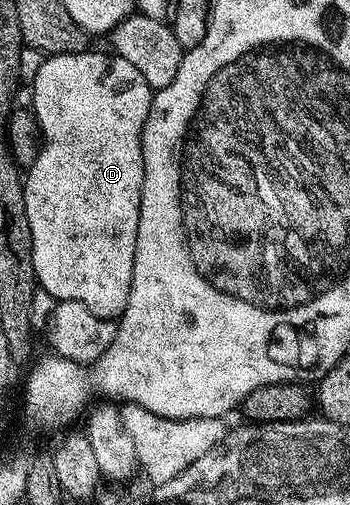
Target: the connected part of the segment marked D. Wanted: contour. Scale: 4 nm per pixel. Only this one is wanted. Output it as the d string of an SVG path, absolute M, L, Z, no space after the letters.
M80 52L77 54L52 54L44 57L41 68L37 73L35 73L35 77L30 83L30 86L32 85L32 104L30 103L30 105L33 107L35 119L38 120L39 126L43 130L44 143L41 148L41 152L37 156L37 160L26 171L23 179L23 195L25 196L25 216L29 216L29 232L31 233L31 239L33 240L33 268L35 269L35 280L41 287L42 293L44 295L52 294L52 299L60 302L80 302L81 304L85 304L85 308L89 308L89 312L93 312L93 316L97 316L98 318L106 318L108 320L115 320L122 316L125 312L127 301L129 300L129 292L131 291L131 281L133 280L133 256L135 255L135 249L137 248L137 224L139 223L139 213L141 212L141 192L143 191L143 177L139 175L139 170L143 166L143 125L149 116L149 108L151 107L153 91L150 84L145 80L145 76L141 76L141 72L137 72L137 68L133 68L133 64L129 64L129 60L119 57L119 55L114 52L108 52L108 54L91 53L92 52Z

